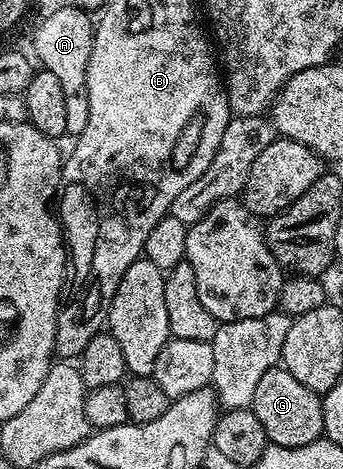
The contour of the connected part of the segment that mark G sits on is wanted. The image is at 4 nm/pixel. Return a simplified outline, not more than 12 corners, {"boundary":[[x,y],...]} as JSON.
{"boundary":[[282,366],[261,374],[250,409],[282,448],[324,435],[320,393]]}

